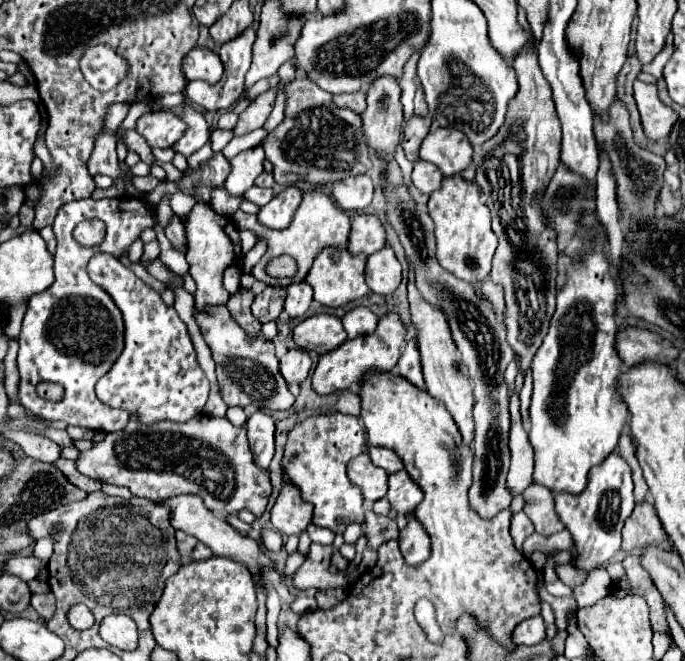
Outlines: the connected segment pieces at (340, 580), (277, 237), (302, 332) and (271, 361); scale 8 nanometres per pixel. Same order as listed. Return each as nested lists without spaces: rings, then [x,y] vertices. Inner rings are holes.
[[[311,544],[305,564],[293,576],[295,588],[299,588],[299,590],[307,590],[307,588],[327,590],[327,588],[339,586],[347,587],[350,583],[344,571],[340,571],[338,574],[329,572],[329,564],[331,564],[333,552],[335,552],[333,546]]]
[[[313,190],[313,192],[305,192],[305,194],[303,194],[303,202],[299,204],[299,208],[297,208],[291,224],[289,224],[289,228],[285,228],[285,230],[263,228],[263,226],[257,222],[257,216],[255,216],[255,214],[247,214],[240,209],[237,210],[231,218],[239,230],[243,230],[243,228],[245,228],[245,230],[253,230],[255,234],[259,234],[259,236],[263,236],[263,238],[267,240],[267,252],[265,252],[263,258],[255,264],[253,276],[255,276],[257,280],[269,284],[269,286],[283,286],[283,288],[285,288],[287,284],[295,282],[295,280],[301,282],[301,280],[305,278],[305,274],[309,272],[309,268],[311,268],[311,264],[313,264],[313,258],[319,254],[321,248],[347,244],[349,228],[351,228],[351,226],[349,226],[349,216],[347,216],[343,210],[339,210],[339,208],[331,202],[331,198],[329,198],[327,194],[323,194],[323,192],[319,192],[319,190]],[[283,254],[291,256],[291,258],[297,262],[297,274],[295,274],[293,278],[275,278],[275,276],[269,276],[269,274],[267,274],[267,264],[269,264],[273,258],[283,256]]]
[[[313,314],[305,320],[301,320],[293,328],[293,340],[299,348],[323,348],[323,350],[333,350],[341,346],[347,336],[343,330],[343,324],[337,316],[333,314]]]
[[[227,306],[205,308],[203,312],[195,308],[195,320],[217,364],[219,392],[227,406],[255,406],[259,410],[289,410],[293,406],[295,396],[289,392],[287,382],[279,372],[279,360],[275,356],[275,346],[271,340],[251,340],[243,332],[243,328],[239,328],[235,320],[231,320]]]

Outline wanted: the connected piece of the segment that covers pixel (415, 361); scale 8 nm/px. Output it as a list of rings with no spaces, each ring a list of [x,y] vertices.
[[[415,338],[407,340],[407,346],[401,352],[401,358],[397,362],[395,368],[397,374],[401,374],[403,378],[407,378],[409,382],[413,382],[415,386],[423,388],[423,370],[421,370],[421,360],[419,360],[419,348],[415,344]]]

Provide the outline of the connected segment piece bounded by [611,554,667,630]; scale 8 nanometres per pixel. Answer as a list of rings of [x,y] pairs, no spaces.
[[[627,554],[623,560],[623,566],[627,570],[627,576],[611,586],[611,594],[625,596],[625,594],[639,594],[647,600],[651,606],[651,622],[655,624],[655,630],[667,630],[667,620],[663,612],[663,598],[655,584],[651,584],[651,576],[647,576],[647,570],[641,568],[639,556]]]

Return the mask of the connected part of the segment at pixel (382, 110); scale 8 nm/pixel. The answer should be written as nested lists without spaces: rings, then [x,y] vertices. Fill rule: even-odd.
[[[379,76],[367,92],[367,108],[361,114],[371,156],[393,156],[403,126],[401,86],[393,76]]]

